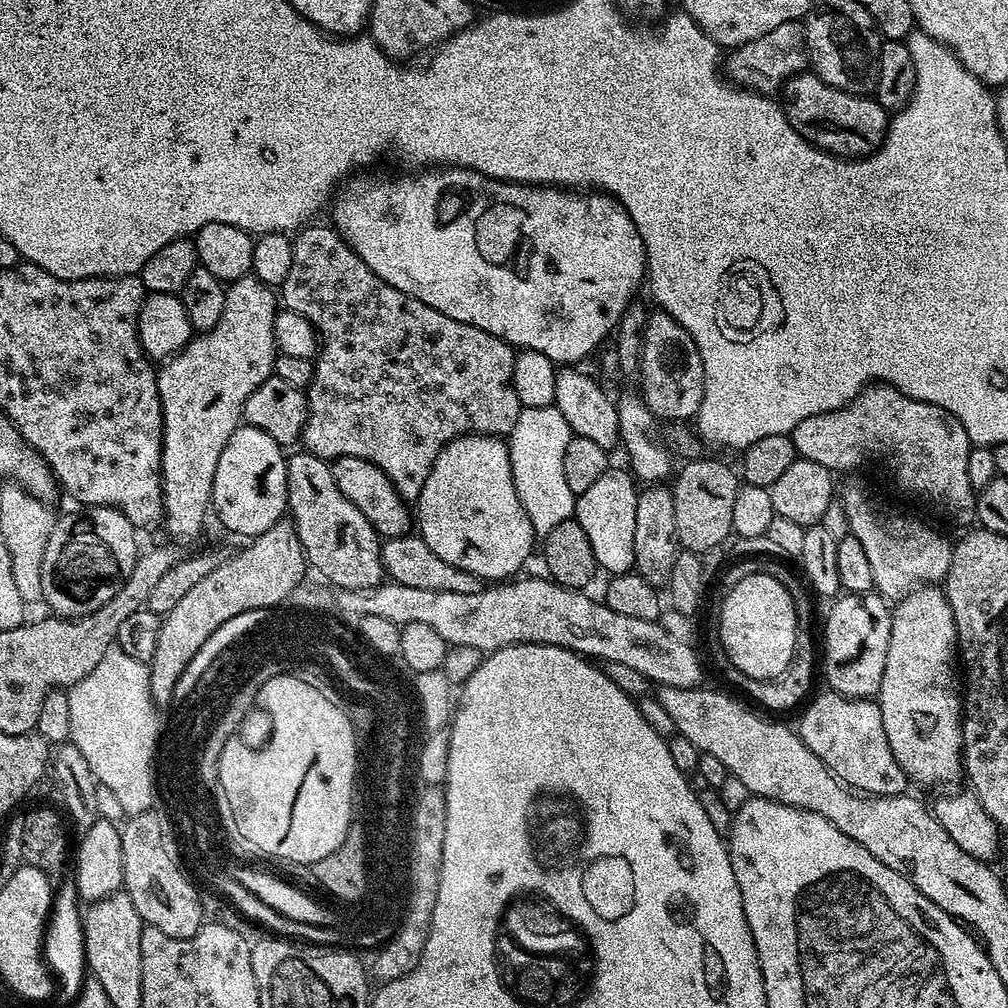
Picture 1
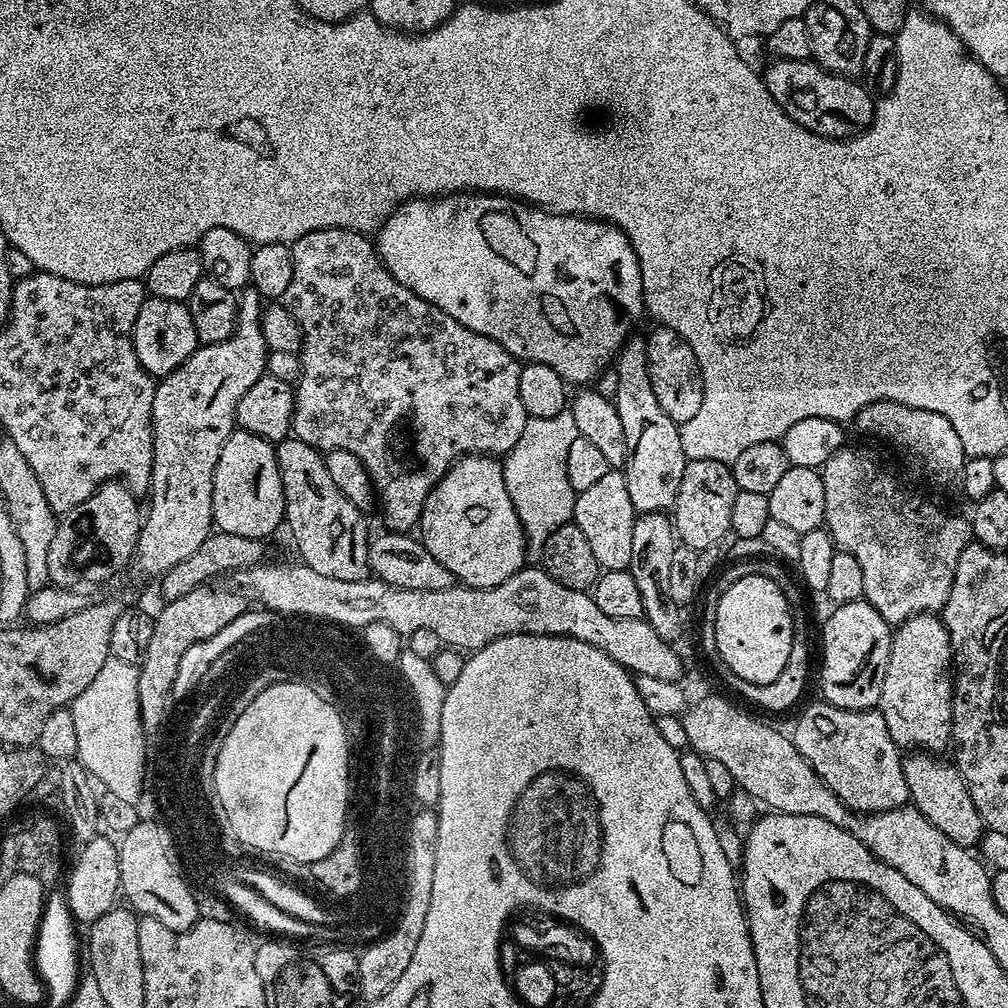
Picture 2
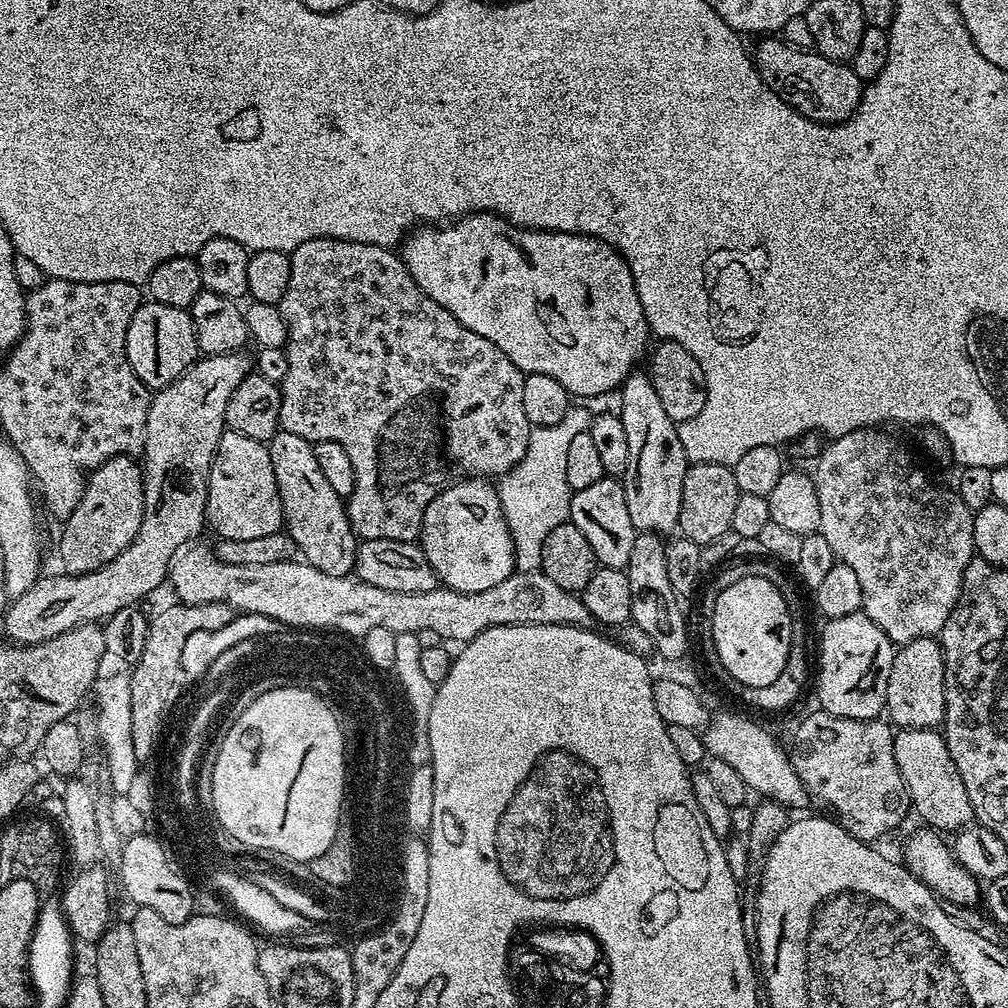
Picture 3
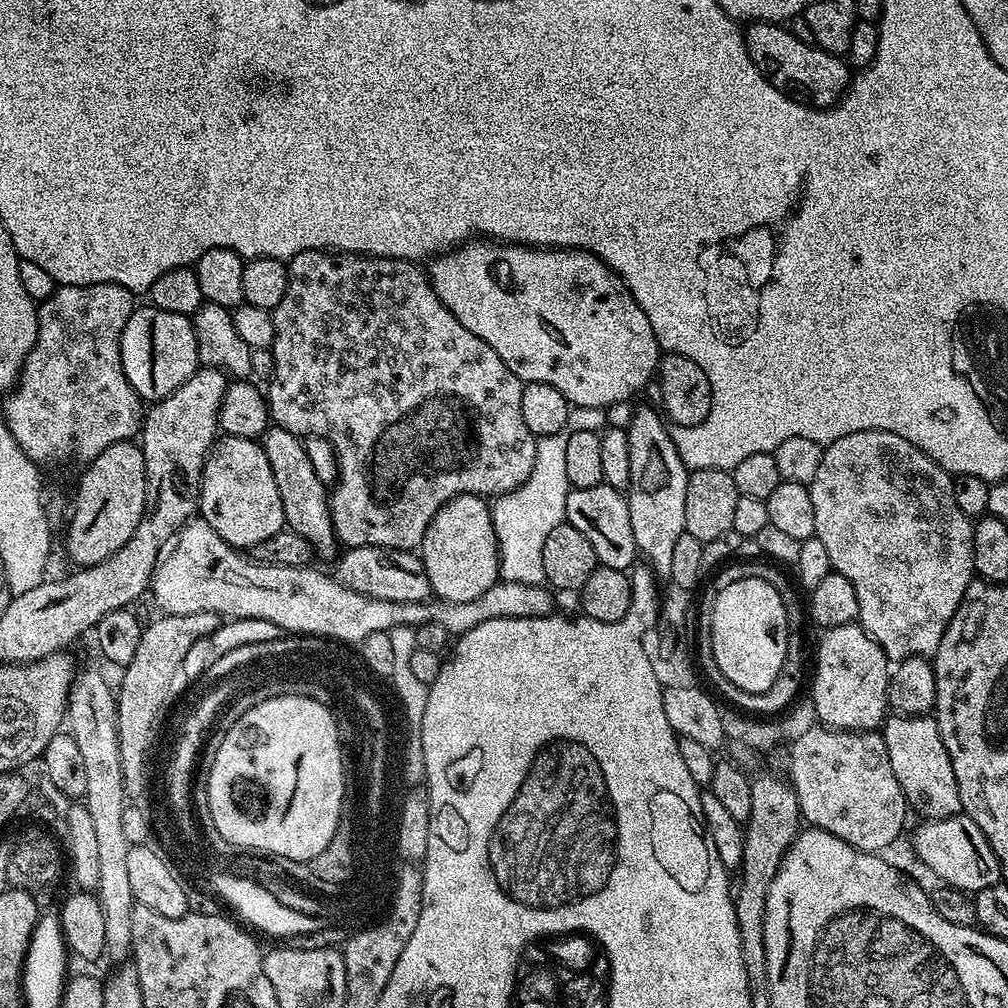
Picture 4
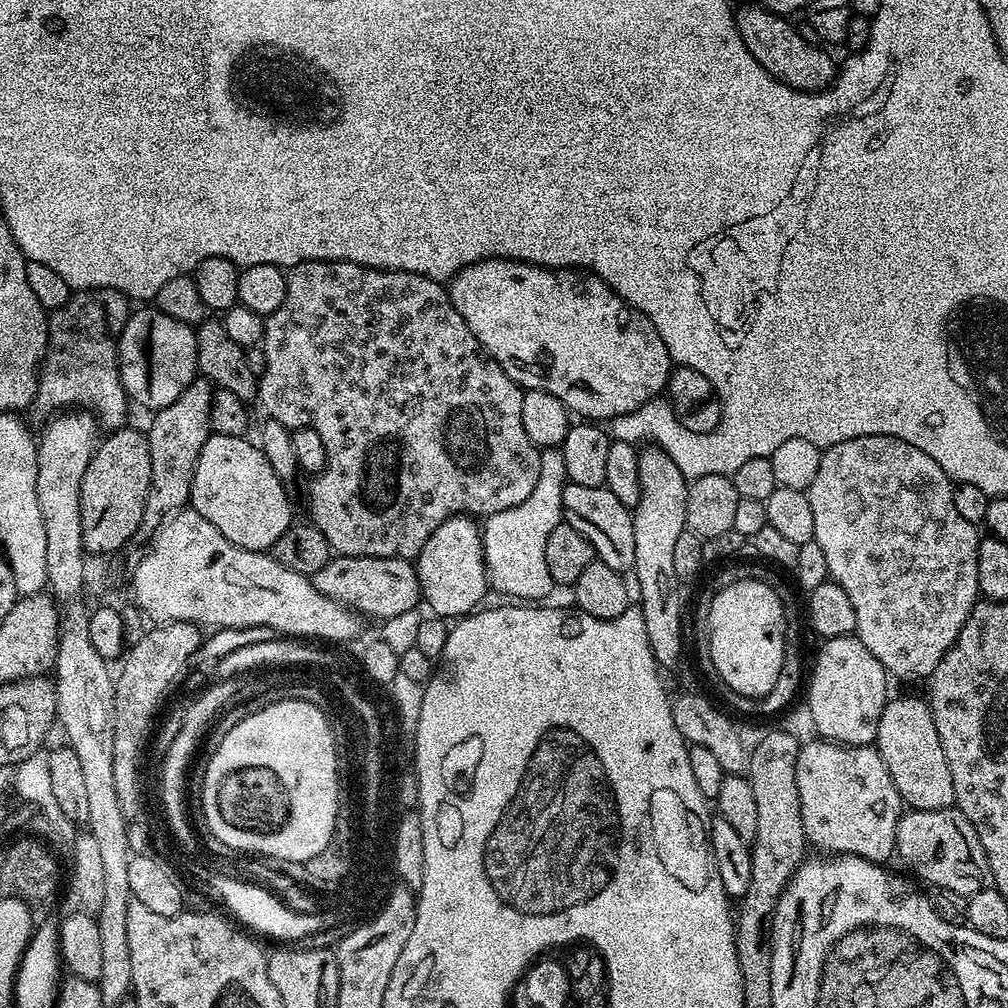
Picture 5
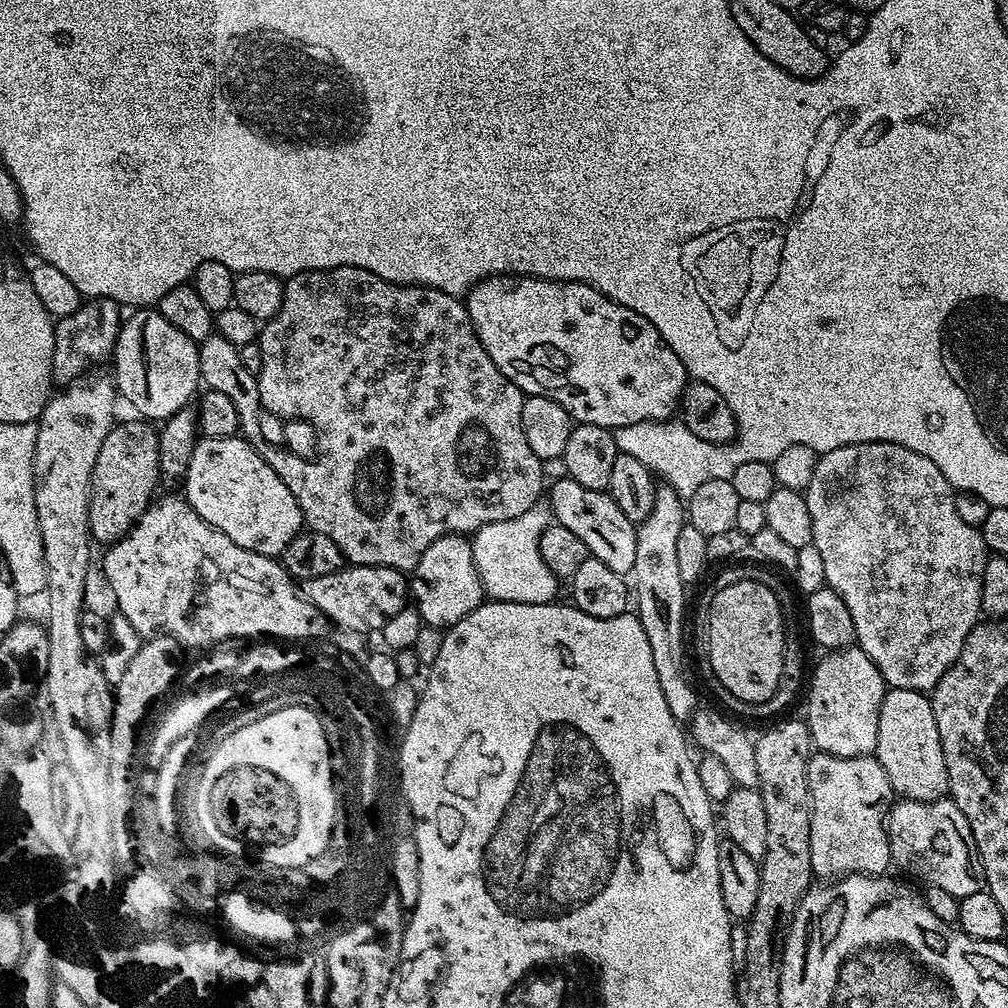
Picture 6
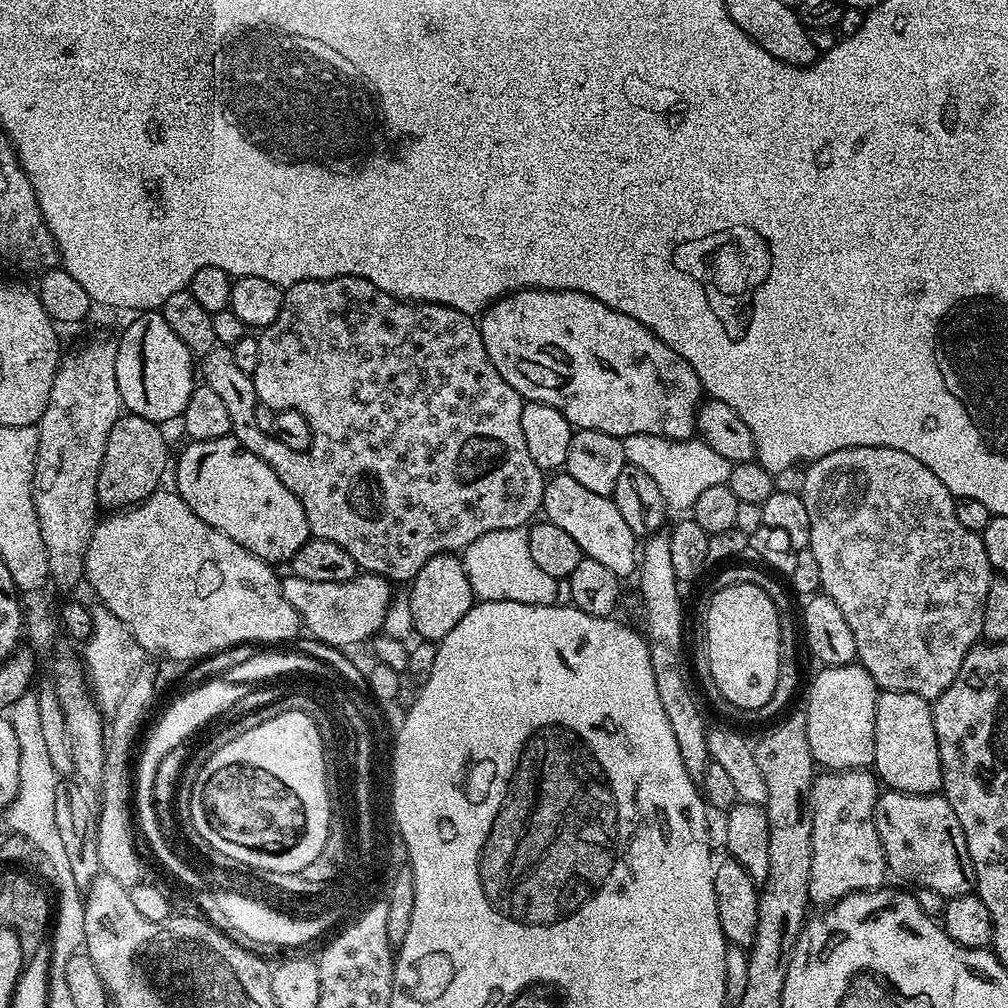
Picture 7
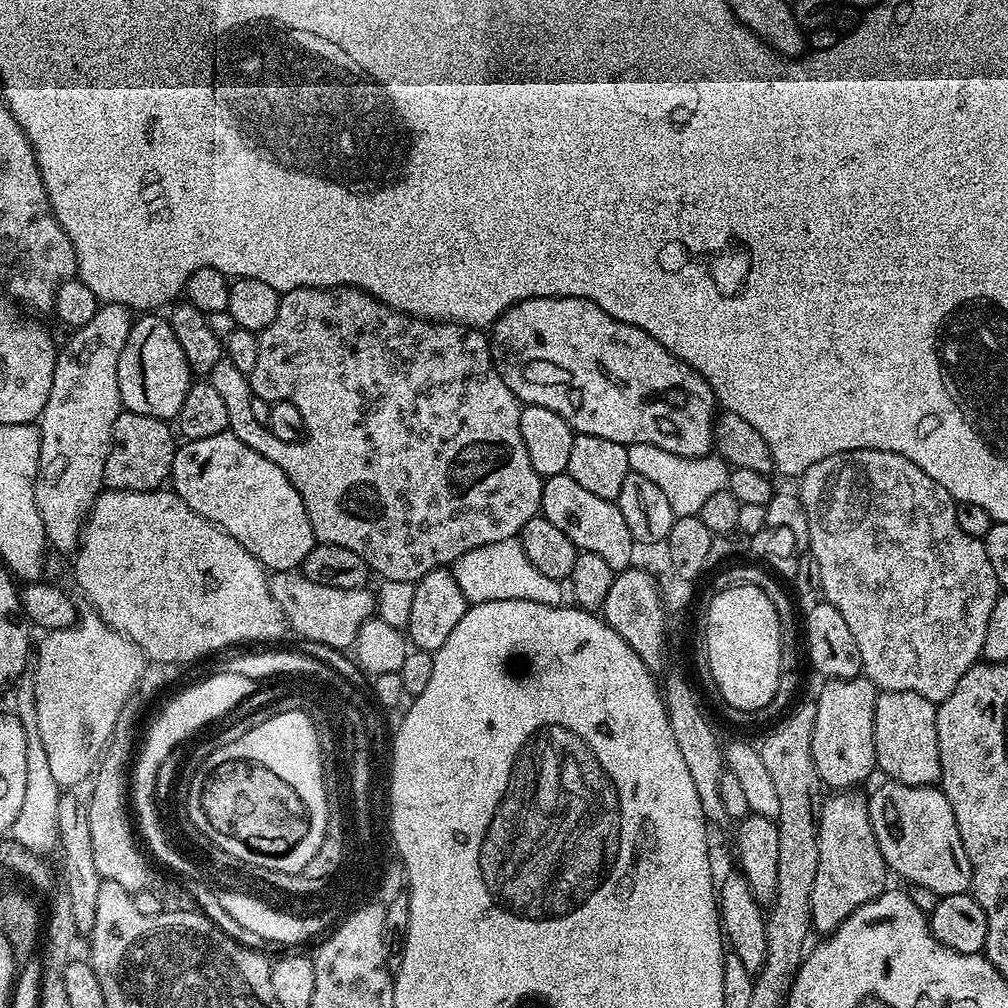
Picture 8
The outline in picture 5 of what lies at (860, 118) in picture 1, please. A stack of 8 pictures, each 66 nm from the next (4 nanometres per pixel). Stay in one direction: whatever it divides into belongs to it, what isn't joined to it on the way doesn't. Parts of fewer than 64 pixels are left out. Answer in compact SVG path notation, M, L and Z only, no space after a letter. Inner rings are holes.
M759 3L744 4L741 8L735 9L736 29L742 34L742 42L746 42L746 50L758 58L758 62L774 79L780 80L786 86L799 88L802 92L815 92L823 90L835 81L838 75L838 64L835 64L826 53L825 49L819 43L811 44L802 38L799 27L794 23L787 24L785 17L778 12L771 12L768 8L760 7Z

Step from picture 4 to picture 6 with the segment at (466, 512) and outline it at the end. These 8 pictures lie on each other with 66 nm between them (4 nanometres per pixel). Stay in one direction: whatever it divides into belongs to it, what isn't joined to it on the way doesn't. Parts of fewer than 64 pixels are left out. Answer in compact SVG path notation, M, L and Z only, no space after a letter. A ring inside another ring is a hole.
M446 534L430 546L418 558L418 566L410 573L410 596L416 600L416 608L429 628L447 630L470 614L485 599L478 570L474 566L472 542L464 534Z

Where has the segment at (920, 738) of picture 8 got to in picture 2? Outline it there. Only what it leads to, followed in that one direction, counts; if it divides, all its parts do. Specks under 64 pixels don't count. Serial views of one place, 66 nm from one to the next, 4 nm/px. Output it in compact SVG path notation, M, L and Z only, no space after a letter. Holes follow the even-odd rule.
M923 750L903 757L911 807L917 808L931 824L938 826L950 842L969 850L975 849L984 838L984 819L978 814L978 806L974 806L974 798L970 798L970 790L955 763L943 764L940 758Z

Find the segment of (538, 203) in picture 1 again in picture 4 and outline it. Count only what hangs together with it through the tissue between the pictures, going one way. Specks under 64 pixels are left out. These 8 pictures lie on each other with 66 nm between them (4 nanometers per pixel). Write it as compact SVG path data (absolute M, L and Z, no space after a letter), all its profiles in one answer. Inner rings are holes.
M473 238L433 259L431 261L430 279L432 288L438 294L438 298L470 330L470 334L478 334L502 362L514 374L529 384L534 382L546 382L546 386L554 386L568 399L569 405L580 408L608 408L611 404L620 404L623 400L631 398L635 392L640 392L648 383L653 383L657 375L662 359L662 349L656 340L654 330L650 326L650 318L638 306L636 299L630 294L630 290L622 282L622 278L612 268L608 268L592 252L581 252L578 248L530 248L522 244L510 244L507 242L497 242L491 238Z

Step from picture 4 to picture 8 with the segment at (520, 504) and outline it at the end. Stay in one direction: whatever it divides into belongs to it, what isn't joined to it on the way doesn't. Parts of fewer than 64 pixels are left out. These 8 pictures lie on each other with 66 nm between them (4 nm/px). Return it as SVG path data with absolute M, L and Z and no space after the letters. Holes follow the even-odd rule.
M516 538L478 546L466 554L462 554L462 558L453 562L450 565L450 571L469 605L482 602L525 600L526 602L560 606L566 600L565 585L554 578L546 578L546 574L539 572L534 567L534 562L530 562L530 558L526 558L526 550L522 550L520 541Z

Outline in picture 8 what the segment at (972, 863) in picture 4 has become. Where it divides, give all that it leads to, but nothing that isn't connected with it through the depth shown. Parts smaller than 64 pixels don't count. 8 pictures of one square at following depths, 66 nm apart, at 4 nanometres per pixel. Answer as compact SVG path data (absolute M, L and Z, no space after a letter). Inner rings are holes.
M884 782L881 788L876 788L870 792L868 796L868 813L870 814L870 822L874 826L874 838L878 842L878 846L882 850L882 858L885 864L893 873L896 872L904 880L909 880L912 884L917 884L920 888L925 888L928 892L933 892L933 897L949 896L950 894L962 894L968 892L972 887L972 867L970 866L970 858L966 858L966 846L962 846L962 834L958 834L958 822L954 822L954 810L950 810L950 802L946 798L946 794L940 791L936 786L906 786L905 784L897 784L895 782Z

